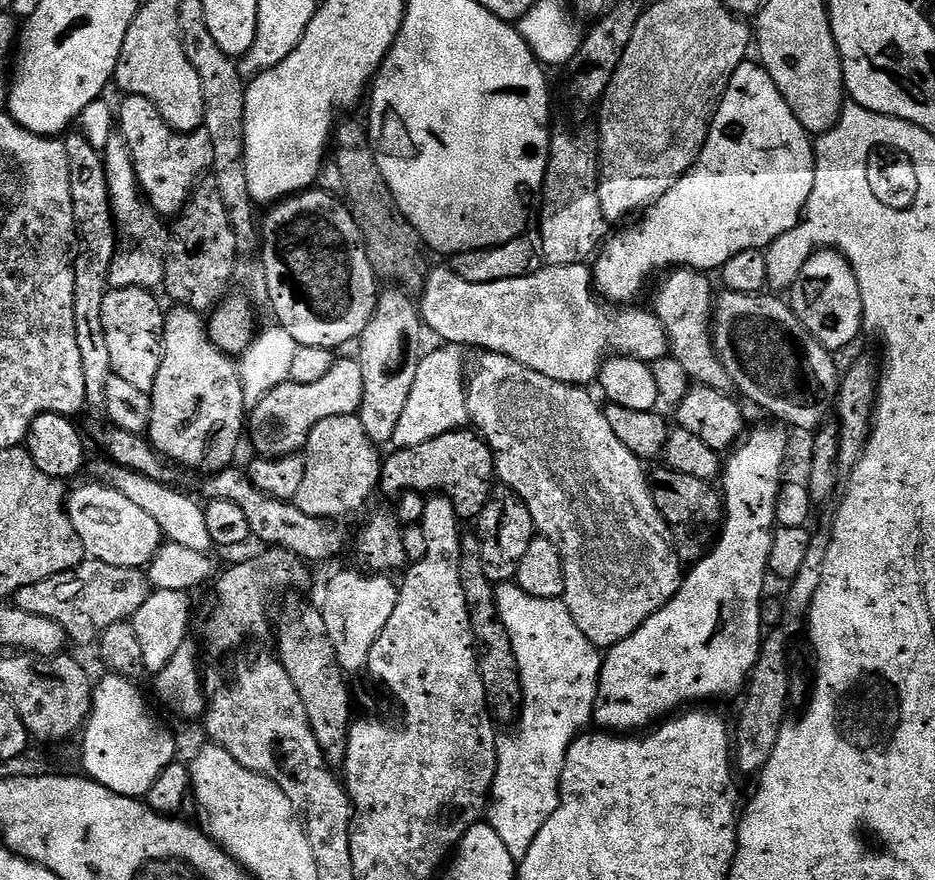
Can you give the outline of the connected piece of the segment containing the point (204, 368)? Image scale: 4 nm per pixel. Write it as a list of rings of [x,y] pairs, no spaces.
[[[172,306],[172,309],[167,309],[164,318],[164,357],[162,366],[158,366],[158,378],[154,378],[150,395],[152,409],[146,436],[164,460],[181,469],[197,468],[203,474],[221,472],[235,461],[232,459],[240,448],[240,439],[246,436],[244,383],[237,361],[214,346],[205,317],[193,308]]]

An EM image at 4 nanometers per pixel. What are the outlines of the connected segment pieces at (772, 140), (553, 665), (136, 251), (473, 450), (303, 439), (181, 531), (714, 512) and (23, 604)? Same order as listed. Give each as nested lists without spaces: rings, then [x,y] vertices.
[[[745,62],[740,64],[738,70],[734,70],[734,74],[730,78],[730,86],[726,86],[720,105],[716,107],[714,118],[708,125],[708,137],[704,143],[704,149],[700,152],[700,157],[697,158],[694,167],[682,178],[678,178],[674,182],[674,186],[670,186],[670,190],[666,190],[666,194],[662,194],[662,198],[658,198],[658,202],[654,202],[652,207],[643,213],[640,219],[644,220],[638,221],[637,224],[629,223],[624,226],[629,226],[629,228],[624,228],[621,232],[614,233],[613,236],[611,233],[605,239],[590,268],[595,291],[605,301],[611,302],[613,305],[628,306],[636,302],[640,291],[644,288],[644,280],[650,279],[655,272],[664,274],[677,268],[695,268],[698,272],[708,274],[711,273],[711,268],[713,270],[723,268],[726,262],[730,262],[730,258],[734,258],[734,254],[742,254],[746,250],[758,252],[775,245],[776,241],[784,239],[787,232],[792,232],[794,226],[798,226],[798,222],[804,214],[806,202],[814,190],[815,169],[816,150],[813,137],[802,126],[802,122],[798,122],[798,118],[794,118],[794,110],[790,110],[786,98],[782,98],[782,94],[778,90],[778,86],[774,86],[774,78],[770,78],[770,74],[759,63]]]
[[[509,582],[496,588],[496,605],[518,658],[524,704],[518,717],[520,729],[496,742],[496,777],[486,820],[519,862],[560,805],[560,775],[568,748],[592,720],[602,652],[578,630],[563,599],[534,598]]]
[[[113,134],[110,142],[102,149],[106,182],[110,188],[110,202],[112,203],[112,217],[116,222],[116,253],[110,262],[108,275],[109,288],[147,288],[156,290],[164,283],[164,257],[170,239],[169,229],[165,221],[146,203],[144,194],[140,190],[140,183],[134,170],[134,162],[130,150],[126,146],[123,136]]]
[[[468,431],[447,432],[418,446],[396,448],[393,456],[381,463],[379,491],[392,498],[399,498],[404,492],[439,494],[451,502],[461,521],[475,521],[497,483],[496,459],[492,457],[488,441],[475,431]]]
[[[337,359],[336,364],[319,382],[295,384],[292,379],[274,386],[261,398],[250,412],[250,440],[256,447],[255,455],[266,460],[303,453],[310,438],[310,430],[322,422],[322,418],[355,416],[362,402],[362,366],[359,359]]]
[[[117,466],[109,467],[109,472],[102,476],[103,483],[109,488],[117,488],[134,506],[146,510],[154,522],[164,531],[169,541],[178,543],[179,546],[186,546],[187,549],[211,553],[214,545],[210,538],[210,529],[206,527],[206,514],[204,513],[201,501],[191,500],[184,492],[179,492],[172,484],[163,484],[161,481],[154,481],[149,477],[132,469]]]
[[[660,466],[656,473],[651,473],[650,487],[654,506],[658,506],[662,518],[668,523],[668,533],[672,536],[672,545],[676,548],[676,556],[681,565],[697,564],[714,538],[720,535],[724,523],[724,501],[721,493],[717,489],[715,492],[709,481],[690,478],[690,474],[678,474],[667,466]]]
[[[85,558],[77,568],[34,582],[34,586],[22,586],[16,592],[14,604],[26,614],[38,614],[50,618],[50,622],[58,622],[69,641],[95,645],[114,622],[131,621],[152,591],[147,575],[139,568],[106,566],[106,562]]]

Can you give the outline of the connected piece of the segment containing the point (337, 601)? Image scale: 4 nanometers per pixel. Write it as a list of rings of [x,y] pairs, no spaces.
[[[340,572],[328,584],[324,592],[324,604],[322,611],[326,622],[326,634],[330,634],[330,642],[334,642],[334,650],[338,654],[338,662],[344,667],[345,673],[363,673],[368,666],[370,650],[374,650],[374,642],[386,630],[386,622],[390,622],[390,614],[394,614],[396,605],[396,594],[398,591],[395,583],[391,584],[384,574],[371,574],[367,576],[364,572]]]

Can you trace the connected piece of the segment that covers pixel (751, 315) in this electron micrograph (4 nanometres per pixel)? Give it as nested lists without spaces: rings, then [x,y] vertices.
[[[727,290],[721,293],[714,300],[712,345],[732,380],[732,388],[777,416],[781,420],[777,421],[789,429],[819,429],[833,415],[840,391],[837,357],[806,331],[779,295],[738,294]]]

